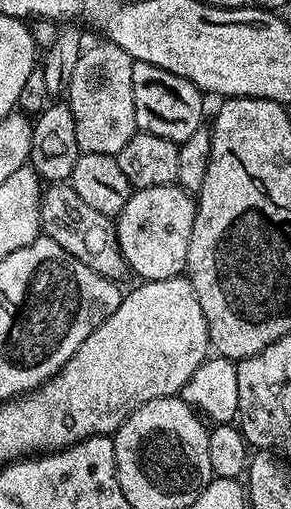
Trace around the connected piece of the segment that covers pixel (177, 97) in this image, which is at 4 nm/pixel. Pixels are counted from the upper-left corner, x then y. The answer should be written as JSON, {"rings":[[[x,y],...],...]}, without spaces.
{"rings":[[[134,62],[132,74],[134,86],[135,121],[138,131],[146,131],[148,135],[158,135],[167,141],[180,144],[191,137],[191,133],[202,130],[201,118],[205,115],[203,93],[181,75],[167,73],[167,69],[159,69],[159,65]]]}

